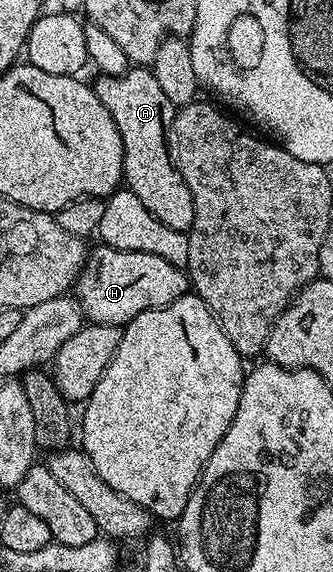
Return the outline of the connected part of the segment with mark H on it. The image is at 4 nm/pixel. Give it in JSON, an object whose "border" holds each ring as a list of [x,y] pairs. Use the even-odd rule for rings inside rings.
{"border":[[[104,243],[98,244],[98,249],[90,248],[85,258],[85,265],[77,277],[75,296],[81,305],[81,311],[94,325],[120,325],[129,324],[129,320],[139,315],[144,309],[158,309],[170,305],[175,299],[186,296],[190,292],[189,274],[180,265],[167,263],[159,255],[146,253],[128,253],[112,249]]]}

